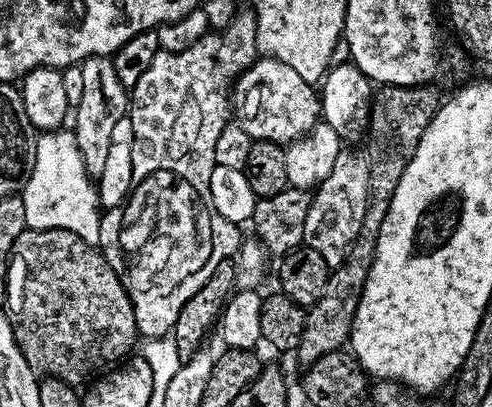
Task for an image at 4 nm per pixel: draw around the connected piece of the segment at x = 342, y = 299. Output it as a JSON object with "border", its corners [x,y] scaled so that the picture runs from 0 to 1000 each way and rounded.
{"border":[[[774,209],[764,216],[750,258],[750,501],[738,523],[734,572],[709,604],[709,619],[691,656],[671,663],[665,710],[657,710],[657,730],[640,740],[636,754],[620,769],[620,806],[608,838],[600,880],[612,897],[648,887],[675,862],[691,862],[707,845],[709,821],[722,789],[722,759],[730,759],[730,730],[738,730],[738,700],[746,700],[746,671],[754,671],[754,651],[762,641],[762,602],[766,575],[787,533],[787,514],[795,504],[795,484],[803,484],[803,462],[811,455],[811,435],[819,435],[819,415],[843,386],[843,366],[852,366],[852,346],[876,307],[892,260],[888,224],[880,209],[846,214],[793,214]]]}

